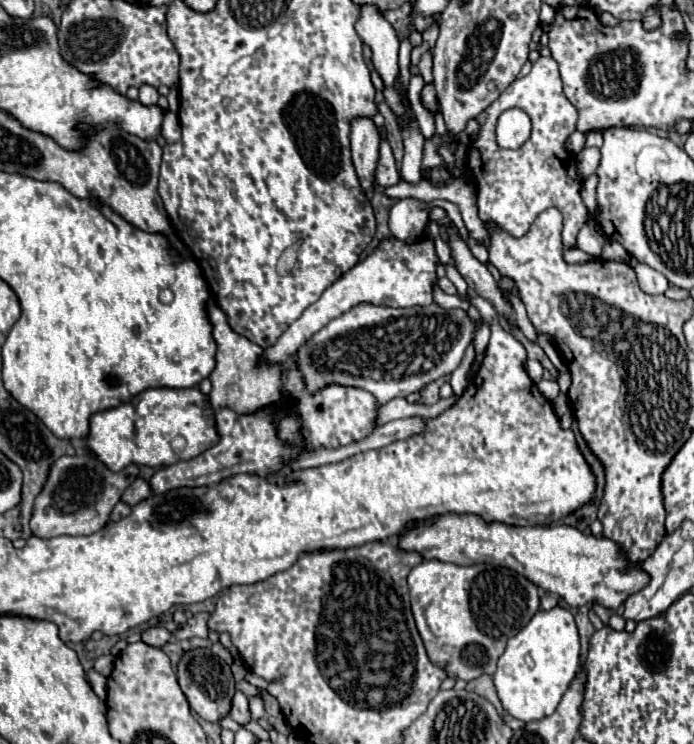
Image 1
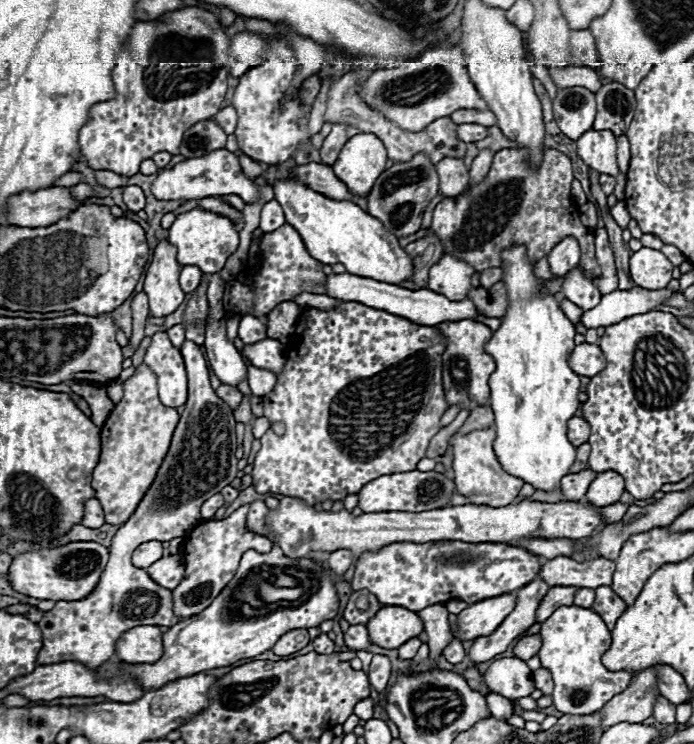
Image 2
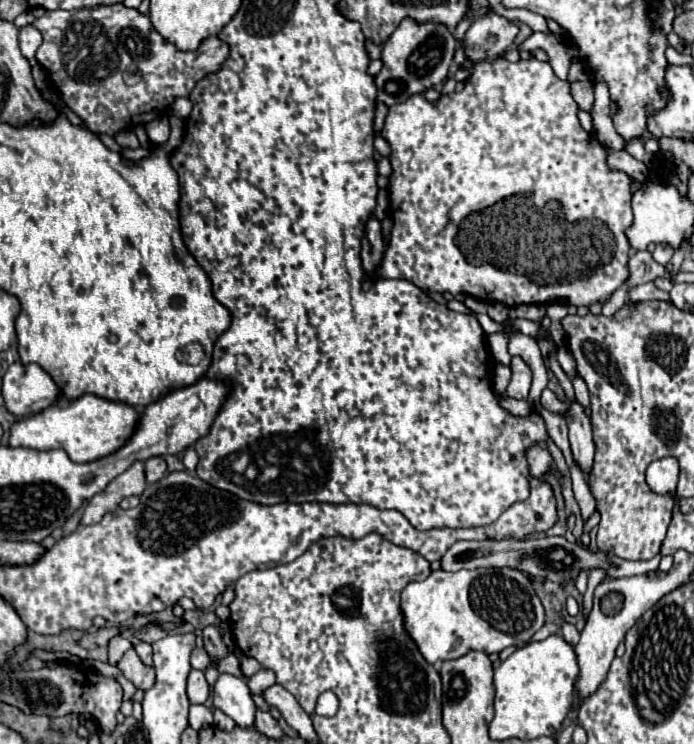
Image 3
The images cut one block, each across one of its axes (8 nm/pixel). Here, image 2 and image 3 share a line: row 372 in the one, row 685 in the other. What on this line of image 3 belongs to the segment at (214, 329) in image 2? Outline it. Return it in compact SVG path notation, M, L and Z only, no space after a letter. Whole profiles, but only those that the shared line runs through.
M220 674L214 686L214 706L230 716L238 728L254 728L256 704L244 680L230 674Z

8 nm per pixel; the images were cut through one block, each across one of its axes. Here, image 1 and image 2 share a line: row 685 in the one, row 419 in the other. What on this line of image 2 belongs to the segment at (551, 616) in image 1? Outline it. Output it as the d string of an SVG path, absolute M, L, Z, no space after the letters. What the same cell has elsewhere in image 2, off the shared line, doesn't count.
M514 246L502 252L504 284L508 288L510 306L506 316L502 316L502 326L494 332L492 340L486 344L486 352L496 360L496 372L490 376L490 406L494 410L494 452L502 468L520 478L524 484L532 484L536 490L554 492L560 488L562 476L570 474L570 468L576 458L576 446L568 442L568 420L576 416L580 406L580 376L568 366L570 352L574 350L574 326L558 308L556 296L542 296L538 290L540 278L534 276L534 264L526 260L526 250Z

